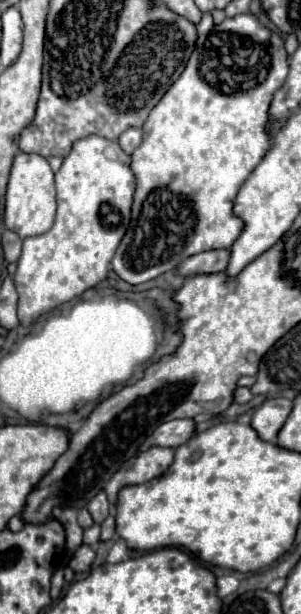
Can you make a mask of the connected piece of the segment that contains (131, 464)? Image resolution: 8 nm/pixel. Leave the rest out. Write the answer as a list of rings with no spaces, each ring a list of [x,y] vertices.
[[[150,447],[148,451],[128,459],[122,465],[122,469],[104,485],[108,501],[114,505],[118,491],[126,485],[138,485],[152,481],[154,477],[160,477],[170,467],[172,459],[174,459],[174,449],[164,449],[164,447]]]

